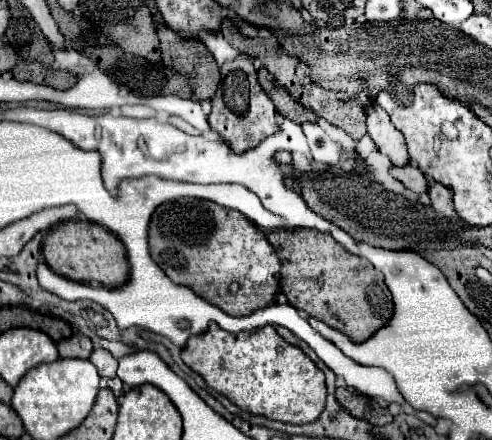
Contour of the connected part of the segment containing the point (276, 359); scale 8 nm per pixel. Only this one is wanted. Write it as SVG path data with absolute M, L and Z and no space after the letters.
M209 324L203 334L187 340L181 350L181 360L201 374L213 390L221 392L235 406L251 414L291 424L307 424L315 422L325 408L327 388L323 372L297 346L287 344L277 336L273 326L231 334L221 330L217 324Z

